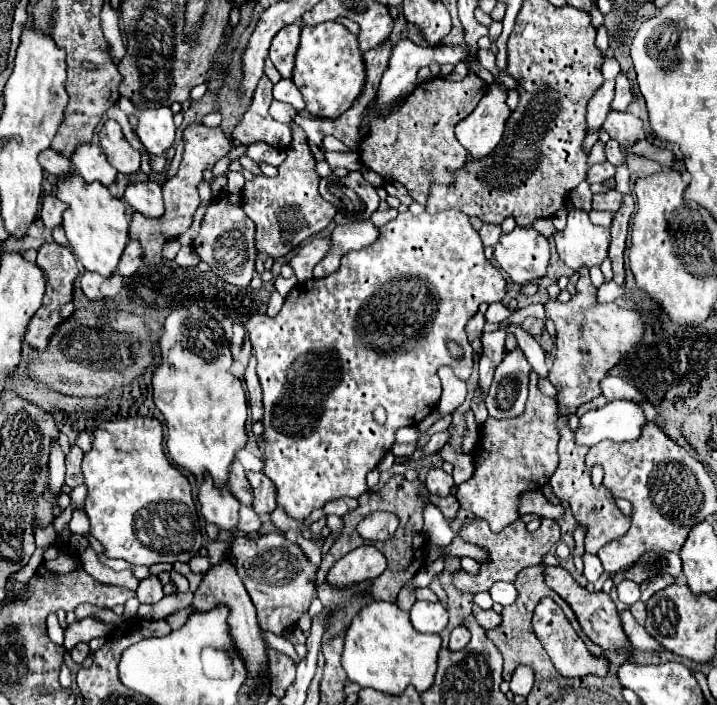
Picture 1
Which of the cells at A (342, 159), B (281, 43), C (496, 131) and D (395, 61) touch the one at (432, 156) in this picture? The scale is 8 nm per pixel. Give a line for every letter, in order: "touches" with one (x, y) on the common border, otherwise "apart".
A: touches (360, 159)
B: apart
C: touches (463, 119)
D: touches (398, 100)

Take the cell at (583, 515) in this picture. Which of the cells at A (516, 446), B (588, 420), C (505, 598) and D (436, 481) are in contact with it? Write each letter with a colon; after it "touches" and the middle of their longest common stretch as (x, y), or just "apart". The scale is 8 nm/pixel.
A: touches (556, 449)
B: touches (578, 444)
C: apart
D: apart

